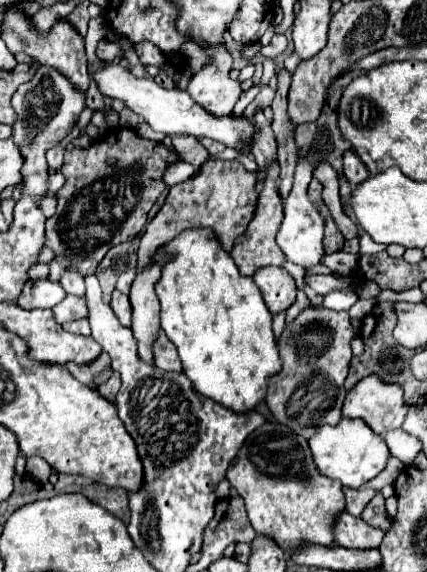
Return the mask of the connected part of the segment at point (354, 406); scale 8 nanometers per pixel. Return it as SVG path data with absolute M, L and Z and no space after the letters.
M369 374L347 392L341 414L345 418L363 418L375 434L385 434L387 430L399 428L405 420L407 404L403 402L403 388L395 382L385 382L379 374Z

